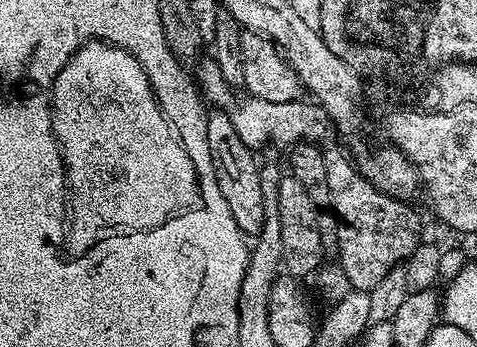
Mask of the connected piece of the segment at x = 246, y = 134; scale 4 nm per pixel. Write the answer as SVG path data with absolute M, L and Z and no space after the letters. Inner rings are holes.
M214 59L205 60L198 65L200 68L199 76L197 75L197 83L202 95L214 107L222 108L229 114L229 118L233 118L233 126L237 126L237 134L241 134L241 142L245 142L245 146L249 146L252 150L260 150L259 148L265 147L266 144L276 144L277 147L283 148L282 150L287 150L293 144L323 142L326 138L329 117L318 103L278 104L277 102L265 102L250 94L235 96L236 89L222 77L221 67L215 63Z

